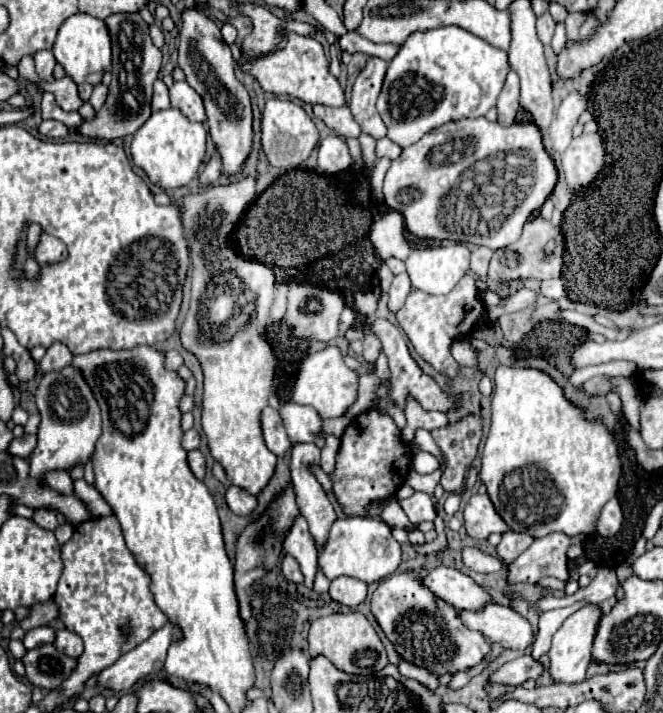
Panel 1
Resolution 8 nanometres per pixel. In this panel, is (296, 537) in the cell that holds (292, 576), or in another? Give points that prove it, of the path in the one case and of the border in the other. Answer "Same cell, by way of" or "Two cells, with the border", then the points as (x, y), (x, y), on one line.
Two cells, with the border (283, 553), (290, 554), (299, 562), (304, 576), (304, 583)

